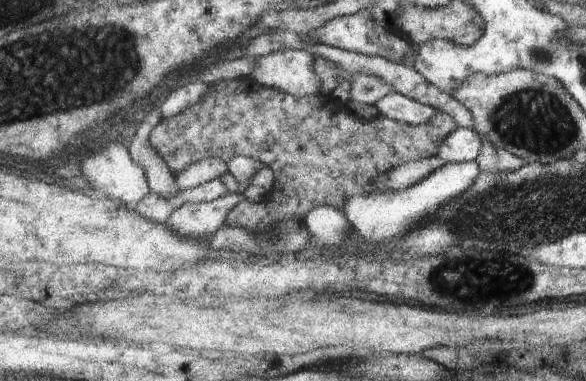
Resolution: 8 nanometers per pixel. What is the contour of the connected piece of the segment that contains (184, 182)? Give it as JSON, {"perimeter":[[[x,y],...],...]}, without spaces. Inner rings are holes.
{"perimeter":[[[217,157],[213,159],[207,159],[201,163],[192,164],[181,175],[175,176],[176,181],[180,188],[184,191],[192,189],[211,181],[217,181],[223,174],[230,172],[225,160],[221,160]]]}

